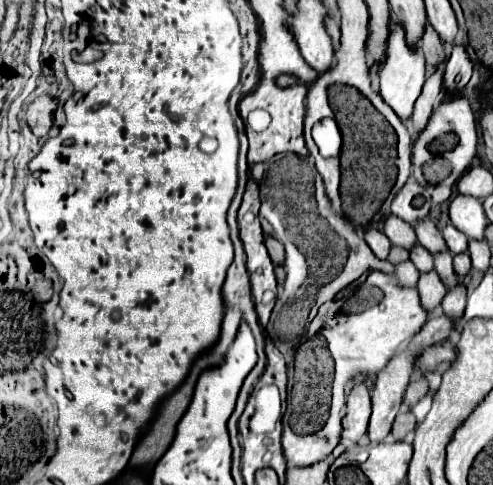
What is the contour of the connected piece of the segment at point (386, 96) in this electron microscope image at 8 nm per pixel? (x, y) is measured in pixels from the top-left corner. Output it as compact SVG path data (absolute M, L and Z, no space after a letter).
M390 23L390 35L386 41L386 57L384 63L378 65L378 77L380 77L380 95L382 99L394 109L394 113L406 121L412 115L414 101L418 99L422 85L424 85L424 55L420 53L418 45L408 45L406 33L400 23Z

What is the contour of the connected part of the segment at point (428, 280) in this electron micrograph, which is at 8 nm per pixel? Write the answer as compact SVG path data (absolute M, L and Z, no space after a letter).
M432 269L432 273L422 273L416 287L418 287L424 309L428 309L428 313L434 313L434 309L440 305L442 297L446 295L446 287L444 287L440 275L434 269Z

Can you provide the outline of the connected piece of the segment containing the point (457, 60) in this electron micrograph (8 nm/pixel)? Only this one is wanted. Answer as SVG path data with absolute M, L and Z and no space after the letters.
M454 45L452 53L446 61L446 75L444 83L450 91L460 91L470 81L472 75L472 61L468 59L468 53L462 45Z

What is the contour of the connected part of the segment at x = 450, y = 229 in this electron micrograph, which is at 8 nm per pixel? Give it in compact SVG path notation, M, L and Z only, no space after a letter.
M446 225L446 229L442 231L442 235L444 235L444 241L446 241L448 251L452 255L466 253L466 249L468 249L468 237L464 233L460 233L454 225Z

